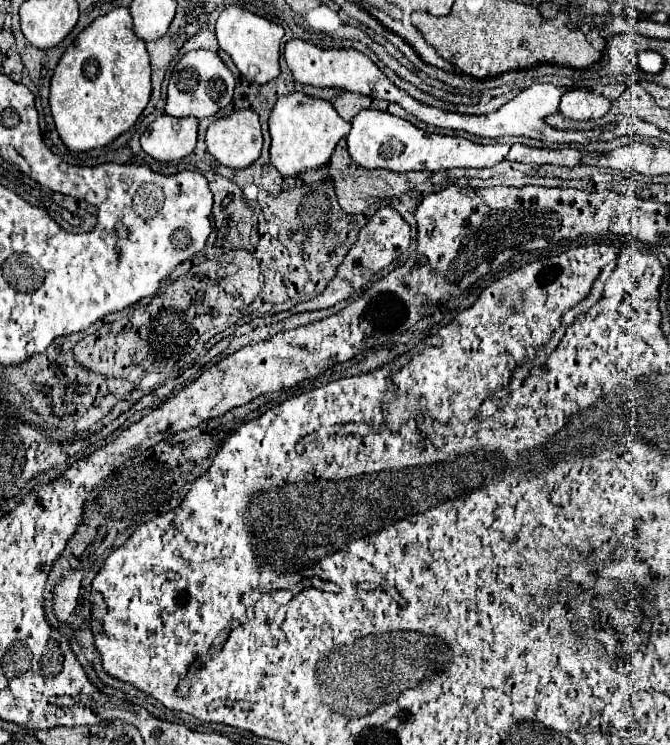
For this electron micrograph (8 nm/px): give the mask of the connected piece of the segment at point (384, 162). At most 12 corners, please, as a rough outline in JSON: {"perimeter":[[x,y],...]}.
{"perimeter":[[375,109],[347,133],[365,169],[493,167],[509,145],[429,135]]}

